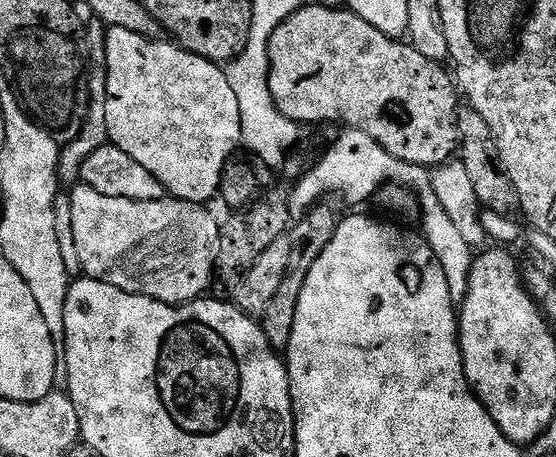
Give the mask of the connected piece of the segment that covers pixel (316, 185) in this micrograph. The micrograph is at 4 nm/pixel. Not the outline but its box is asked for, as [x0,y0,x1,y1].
[287,129,473,305]

